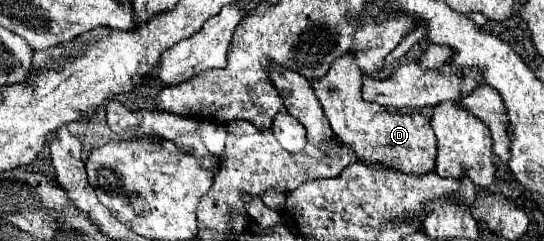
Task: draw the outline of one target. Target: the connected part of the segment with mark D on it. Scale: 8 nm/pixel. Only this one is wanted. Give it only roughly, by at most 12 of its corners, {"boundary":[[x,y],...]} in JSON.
{"boundary":[[354,56],[310,80],[358,160],[422,176],[436,136],[418,114],[360,96]]}

